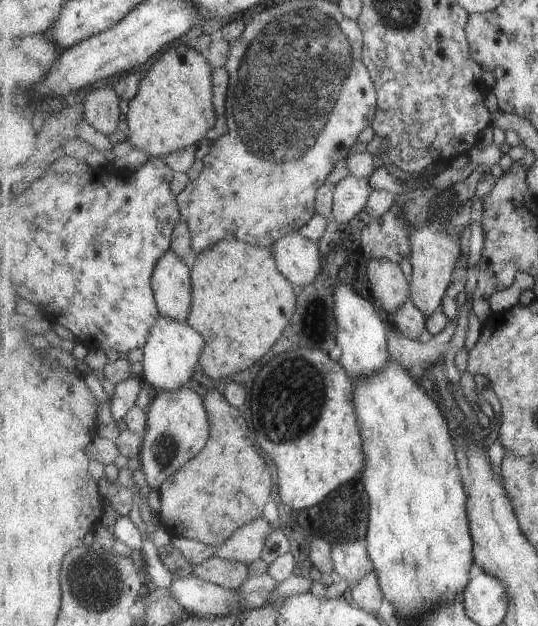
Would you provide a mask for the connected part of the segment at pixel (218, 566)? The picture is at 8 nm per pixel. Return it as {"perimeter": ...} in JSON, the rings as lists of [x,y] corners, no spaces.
{"perimeter":[[[220,556],[209,557],[194,565],[193,574],[201,580],[238,590],[252,575],[249,564]]]}

